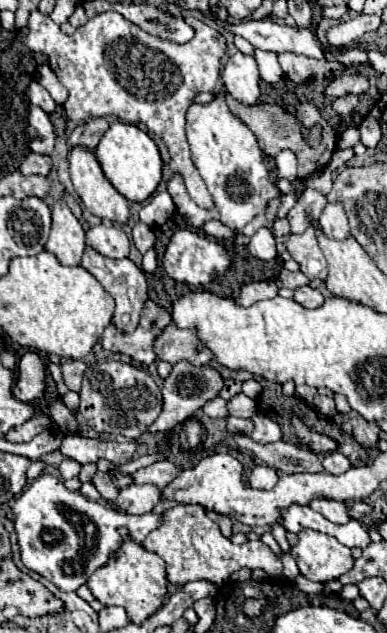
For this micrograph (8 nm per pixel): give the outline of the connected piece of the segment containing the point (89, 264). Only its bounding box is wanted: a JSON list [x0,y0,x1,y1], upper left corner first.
[82,248,148,334]

